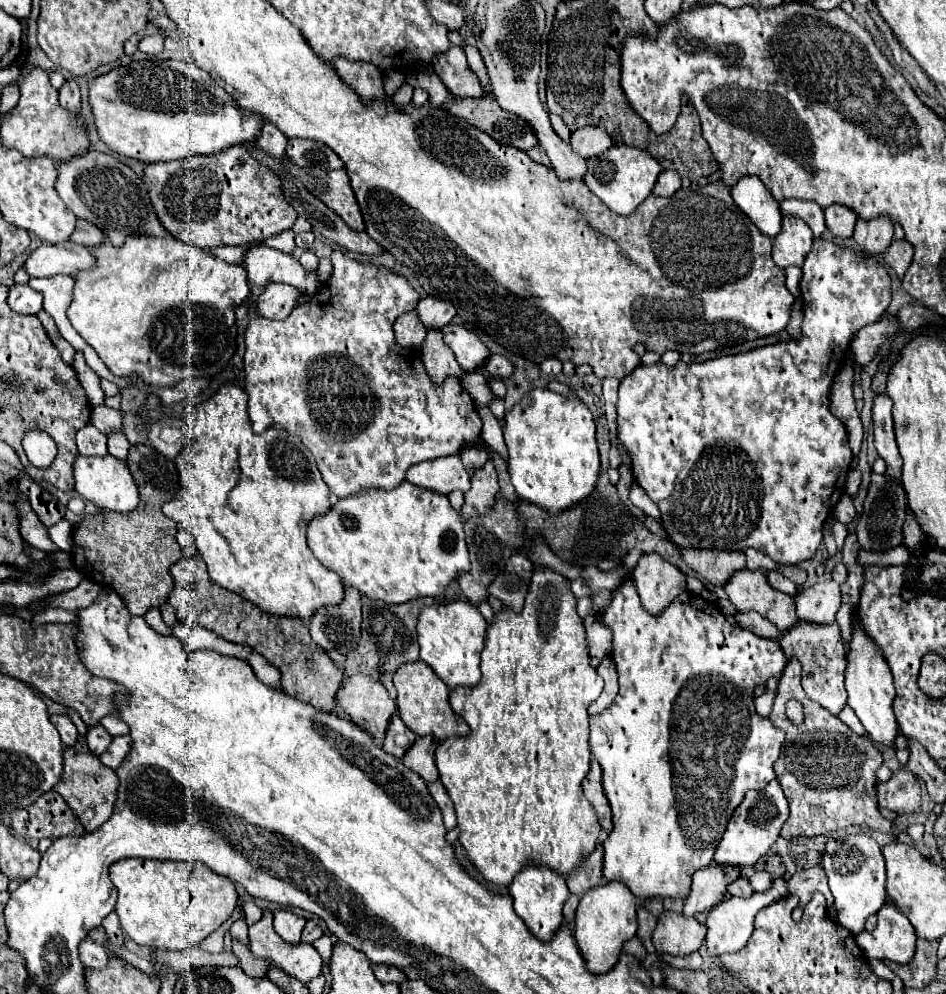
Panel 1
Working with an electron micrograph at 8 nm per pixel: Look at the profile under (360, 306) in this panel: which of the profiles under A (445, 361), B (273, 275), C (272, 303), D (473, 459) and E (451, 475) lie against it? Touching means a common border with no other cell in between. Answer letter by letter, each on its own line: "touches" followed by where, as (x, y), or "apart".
A: touches (430, 376)
B: touches (317, 289)
C: touches (278, 319)
D: touches (468, 443)
E: touches (429, 459)

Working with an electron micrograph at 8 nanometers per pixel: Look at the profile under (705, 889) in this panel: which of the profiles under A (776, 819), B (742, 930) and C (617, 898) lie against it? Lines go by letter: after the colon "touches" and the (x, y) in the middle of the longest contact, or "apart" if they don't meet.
A: touches (727, 864)
B: touches (718, 903)
C: apart

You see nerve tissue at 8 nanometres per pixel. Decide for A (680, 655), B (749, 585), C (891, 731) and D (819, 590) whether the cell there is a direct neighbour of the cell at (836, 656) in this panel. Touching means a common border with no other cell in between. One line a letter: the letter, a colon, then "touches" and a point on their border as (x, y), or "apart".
A: touches (783, 651)
B: touches (791, 626)
C: touches (844, 678)
D: touches (816, 623)

